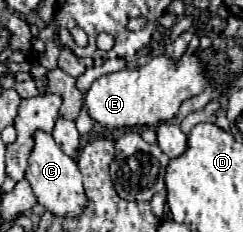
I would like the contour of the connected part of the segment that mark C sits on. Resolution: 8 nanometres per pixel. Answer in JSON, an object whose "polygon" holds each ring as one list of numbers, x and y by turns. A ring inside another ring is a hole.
{"polygon":[[34,132,34,148,28,158,28,168,26,168,26,180,30,182,38,202,50,210,52,214,58,216,78,216,86,204,86,194,82,188,82,174,76,166,76,160,70,158,56,146,52,134,48,132]]}

